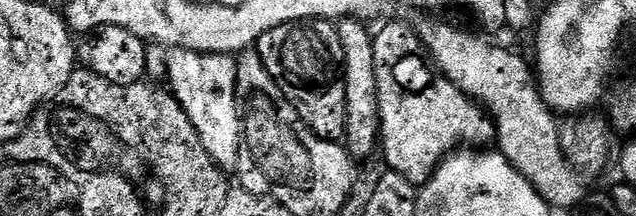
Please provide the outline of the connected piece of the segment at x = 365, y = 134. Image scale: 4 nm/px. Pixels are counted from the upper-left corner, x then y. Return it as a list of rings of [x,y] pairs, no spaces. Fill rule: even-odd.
[[[343,19],[337,24],[346,58],[346,137],[349,150],[359,160],[366,159],[380,147],[382,114],[378,100],[378,69],[374,52],[374,35],[365,22]]]

